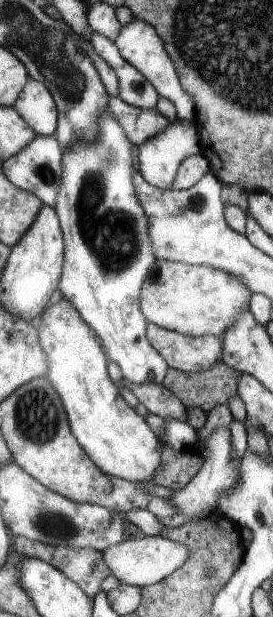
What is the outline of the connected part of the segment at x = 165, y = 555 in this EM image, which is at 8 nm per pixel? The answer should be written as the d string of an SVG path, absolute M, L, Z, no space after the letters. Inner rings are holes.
M145 534L112 545L102 552L107 567L121 585L136 585L137 588L153 585L171 575L187 561L189 555L188 547L181 542Z

